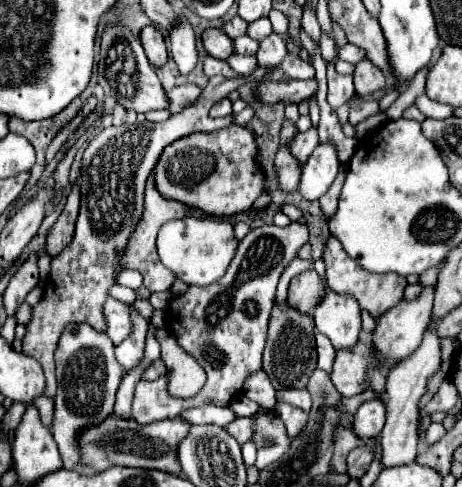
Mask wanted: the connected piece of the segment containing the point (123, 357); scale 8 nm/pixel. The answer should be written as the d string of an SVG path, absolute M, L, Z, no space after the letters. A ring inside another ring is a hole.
M130 304L130 318L132 318L132 332L122 344L116 346L116 360L124 366L124 370L132 370L140 362L148 332L148 320L142 318L132 304Z

